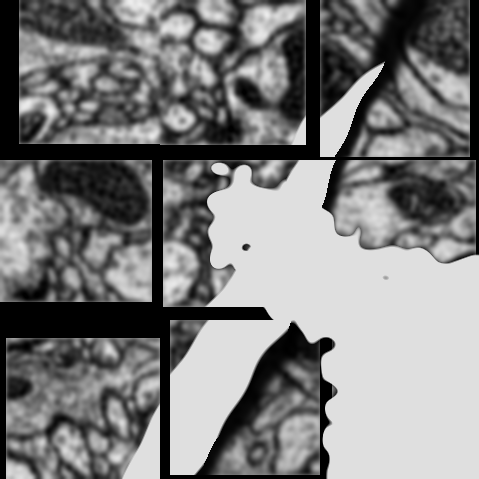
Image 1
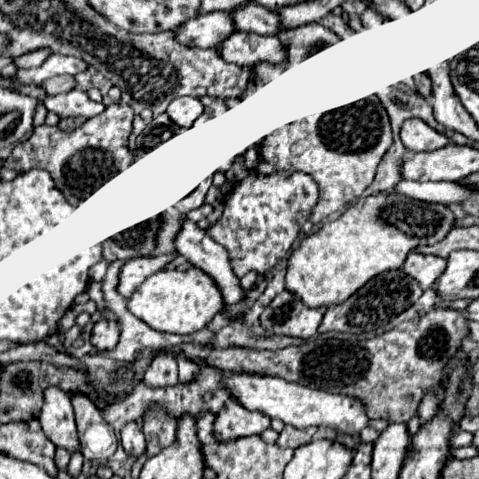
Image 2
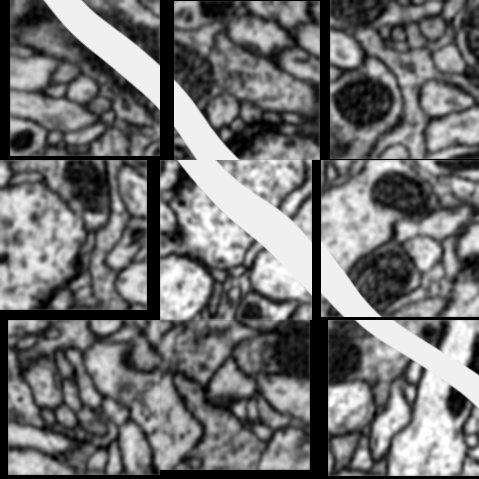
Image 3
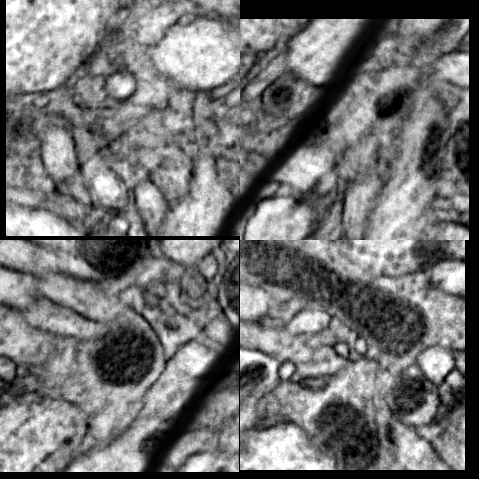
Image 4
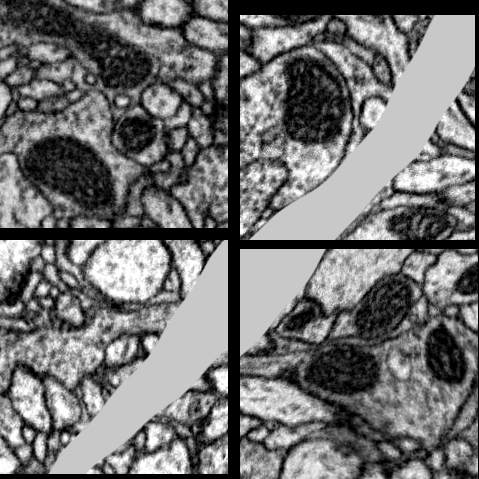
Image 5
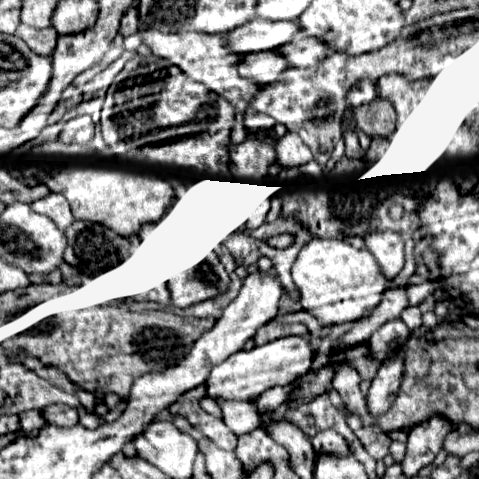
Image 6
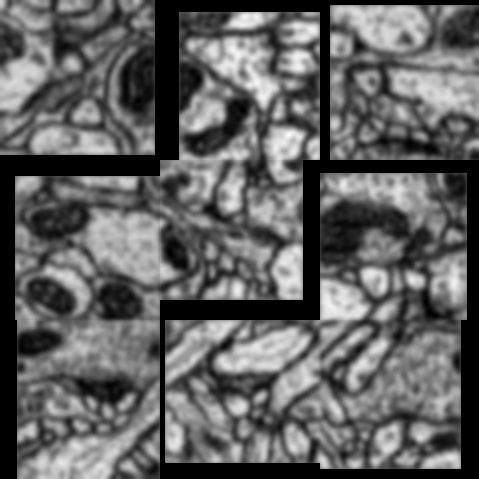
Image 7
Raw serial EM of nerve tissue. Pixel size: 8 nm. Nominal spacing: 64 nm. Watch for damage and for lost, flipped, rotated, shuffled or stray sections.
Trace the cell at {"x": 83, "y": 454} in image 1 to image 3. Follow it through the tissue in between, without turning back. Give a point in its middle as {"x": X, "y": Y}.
{"x": 46, "y": 381}

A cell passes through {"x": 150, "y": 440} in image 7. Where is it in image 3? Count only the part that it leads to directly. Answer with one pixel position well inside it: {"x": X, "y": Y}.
{"x": 291, "y": 457}

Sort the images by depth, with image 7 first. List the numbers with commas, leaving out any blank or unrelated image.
7, 6, 1, 5, 2, 4, 3

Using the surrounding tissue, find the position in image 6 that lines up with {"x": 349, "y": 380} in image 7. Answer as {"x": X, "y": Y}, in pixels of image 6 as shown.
{"x": 380, "y": 390}

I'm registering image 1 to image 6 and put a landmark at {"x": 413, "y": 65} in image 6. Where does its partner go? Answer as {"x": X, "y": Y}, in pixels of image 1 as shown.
{"x": 80, "y": 47}

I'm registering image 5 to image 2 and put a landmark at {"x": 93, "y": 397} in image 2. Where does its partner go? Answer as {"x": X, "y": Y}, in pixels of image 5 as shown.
{"x": 59, "y": 366}

